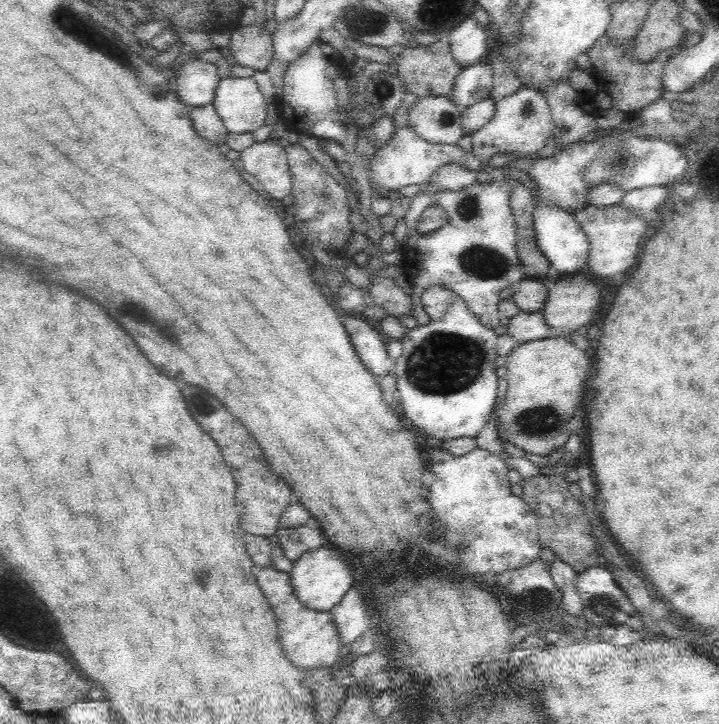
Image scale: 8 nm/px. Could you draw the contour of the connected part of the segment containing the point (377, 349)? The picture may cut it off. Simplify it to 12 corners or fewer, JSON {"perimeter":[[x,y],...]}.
{"perimeter":[[344,315],[364,368],[379,379],[392,372],[377,326]]}

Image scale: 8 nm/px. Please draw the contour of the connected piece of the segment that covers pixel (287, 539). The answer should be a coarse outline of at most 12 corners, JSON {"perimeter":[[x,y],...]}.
{"perimeter":[[279,527],[274,535],[292,561],[326,547],[320,527]]}

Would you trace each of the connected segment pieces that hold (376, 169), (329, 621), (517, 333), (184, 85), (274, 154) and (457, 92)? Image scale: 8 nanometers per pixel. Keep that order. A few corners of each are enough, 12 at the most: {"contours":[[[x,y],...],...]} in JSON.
{"contours":[[[398,127],[376,149],[373,188],[426,187],[441,166],[462,162],[456,143],[434,144]],[[266,566],[257,583],[286,658],[332,667],[343,642],[329,611],[295,595],[290,573]],[[520,311],[507,334],[524,343],[552,336],[542,311]],[[190,58],[174,69],[179,101],[213,102],[220,77],[216,64]],[[268,137],[240,152],[244,170],[288,202],[292,175],[285,142]],[[465,66],[450,97],[460,109],[491,97],[493,70]]]}

